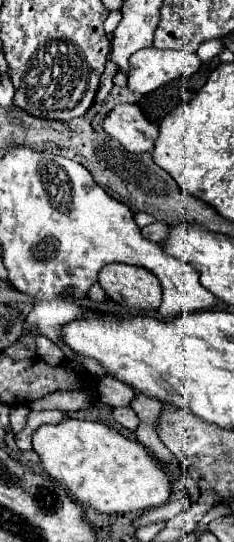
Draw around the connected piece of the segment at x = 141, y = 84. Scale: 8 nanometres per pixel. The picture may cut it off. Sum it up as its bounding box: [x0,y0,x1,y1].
[127,48,201,94]

